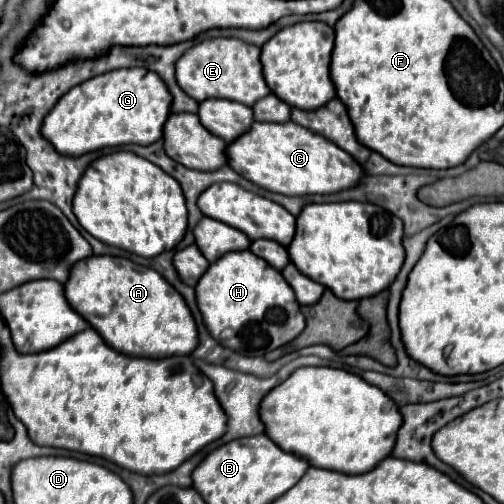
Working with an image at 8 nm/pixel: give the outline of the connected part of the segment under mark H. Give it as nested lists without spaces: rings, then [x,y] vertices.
[[[250,250],[228,252],[212,262],[196,286],[196,302],[214,340],[242,356],[272,352],[304,330],[304,316],[290,284]]]

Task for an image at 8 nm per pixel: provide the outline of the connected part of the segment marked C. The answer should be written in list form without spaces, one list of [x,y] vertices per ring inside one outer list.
[[[252,122],[252,126],[226,146],[228,166],[252,184],[284,196],[332,194],[354,186],[362,176],[362,166],[326,138],[300,128],[294,122]]]

